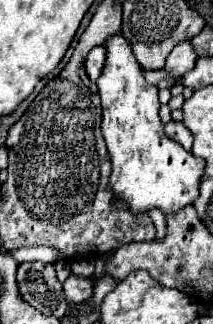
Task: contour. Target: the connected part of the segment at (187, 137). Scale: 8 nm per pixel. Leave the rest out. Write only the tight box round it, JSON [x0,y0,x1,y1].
[165,122,193,150]

